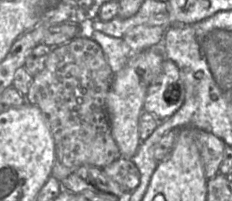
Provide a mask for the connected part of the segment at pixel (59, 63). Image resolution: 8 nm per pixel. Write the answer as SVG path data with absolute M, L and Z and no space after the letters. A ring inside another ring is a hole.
M79 36L52 49L44 69L33 77L26 101L37 106L48 121L55 143L55 159L51 175L61 182L80 166L91 165L104 168L121 156L112 137L106 111L106 98L114 80L114 73L101 46L90 38Z

